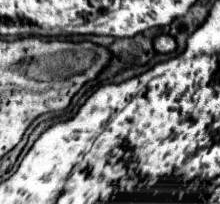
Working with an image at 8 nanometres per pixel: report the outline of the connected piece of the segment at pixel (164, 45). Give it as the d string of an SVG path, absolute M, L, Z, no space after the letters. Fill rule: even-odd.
M160 34L154 38L154 48L162 54L168 54L168 52L174 52L176 50L176 38L170 36L170 34Z

